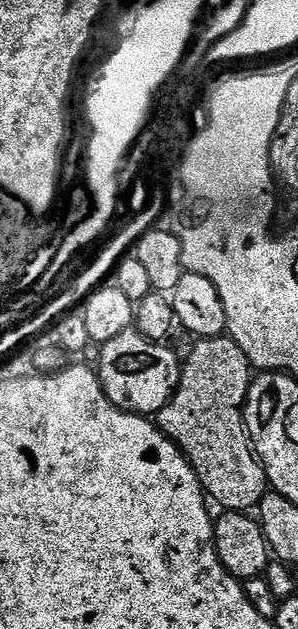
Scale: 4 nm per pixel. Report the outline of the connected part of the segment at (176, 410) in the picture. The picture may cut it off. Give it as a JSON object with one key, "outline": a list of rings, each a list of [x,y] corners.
{"outline":[[[231,337],[196,339],[193,344],[192,352],[182,359],[178,389],[158,416],[160,432],[180,446],[181,453],[190,461],[198,481],[203,485],[205,496],[215,506],[217,503],[224,511],[251,512],[259,508],[262,497],[270,490],[268,474],[256,458],[244,424],[244,402],[254,378],[254,368],[246,353],[242,353]]]}

